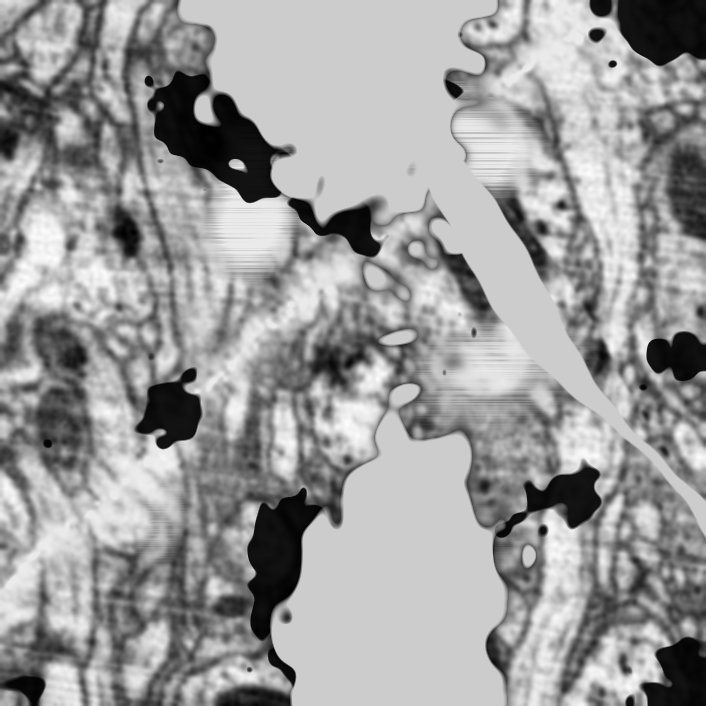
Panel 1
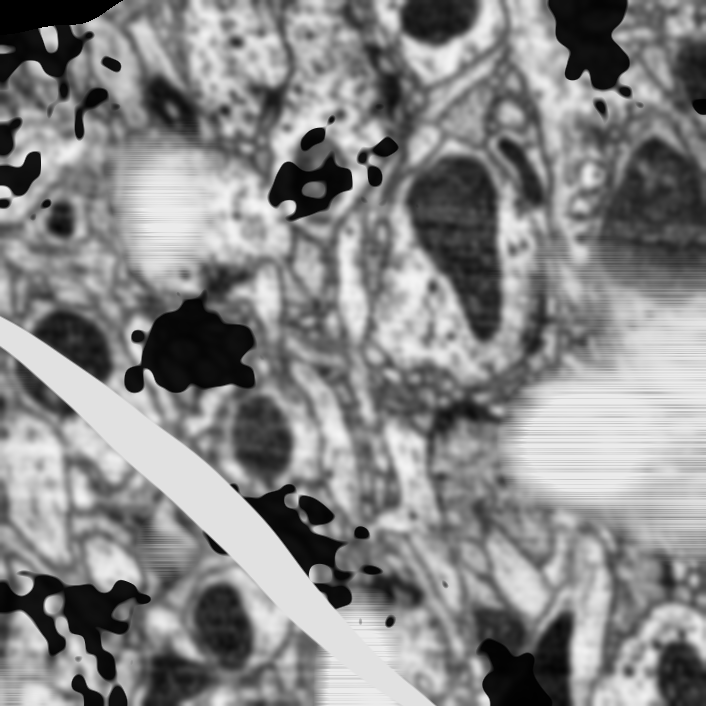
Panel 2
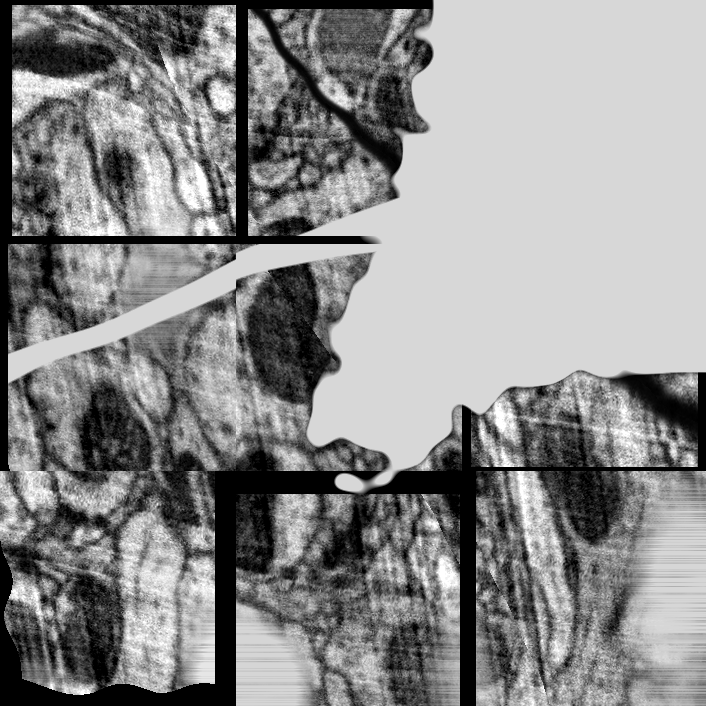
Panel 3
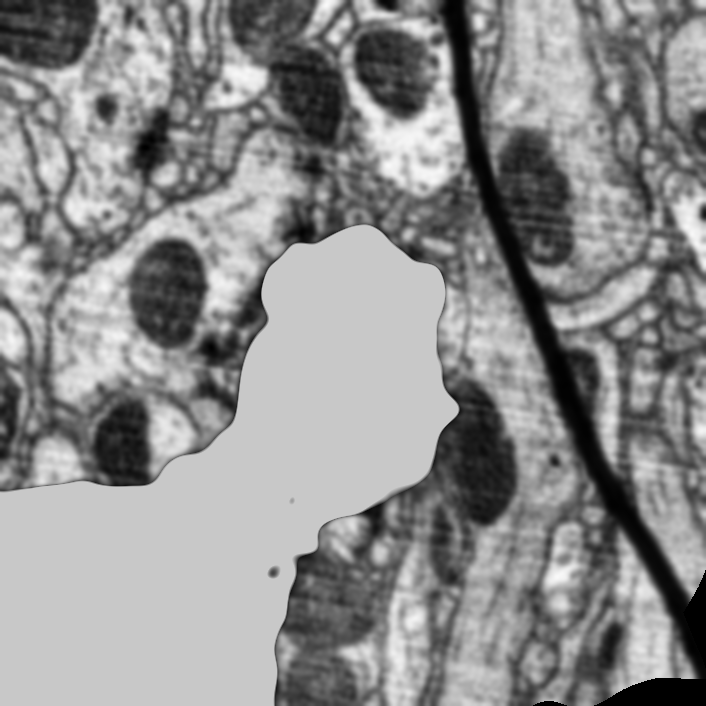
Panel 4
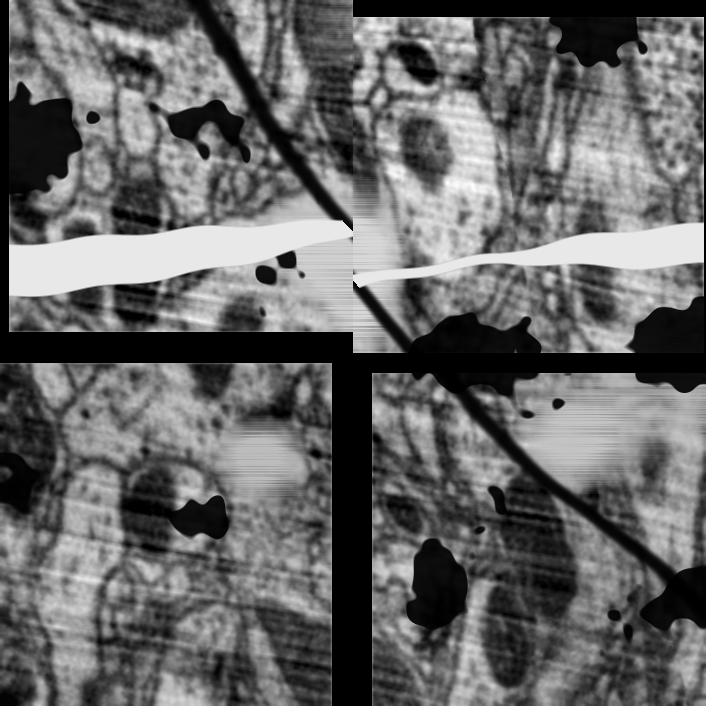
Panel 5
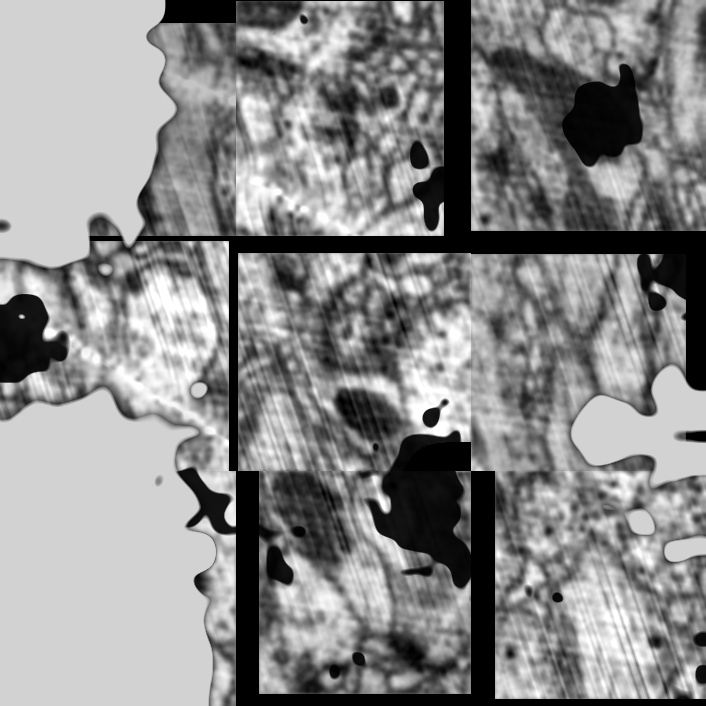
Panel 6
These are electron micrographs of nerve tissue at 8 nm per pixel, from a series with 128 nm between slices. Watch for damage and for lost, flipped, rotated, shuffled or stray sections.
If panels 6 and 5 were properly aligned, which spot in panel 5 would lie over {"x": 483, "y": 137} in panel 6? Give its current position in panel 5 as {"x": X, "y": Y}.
{"x": 229, "y": 685}

